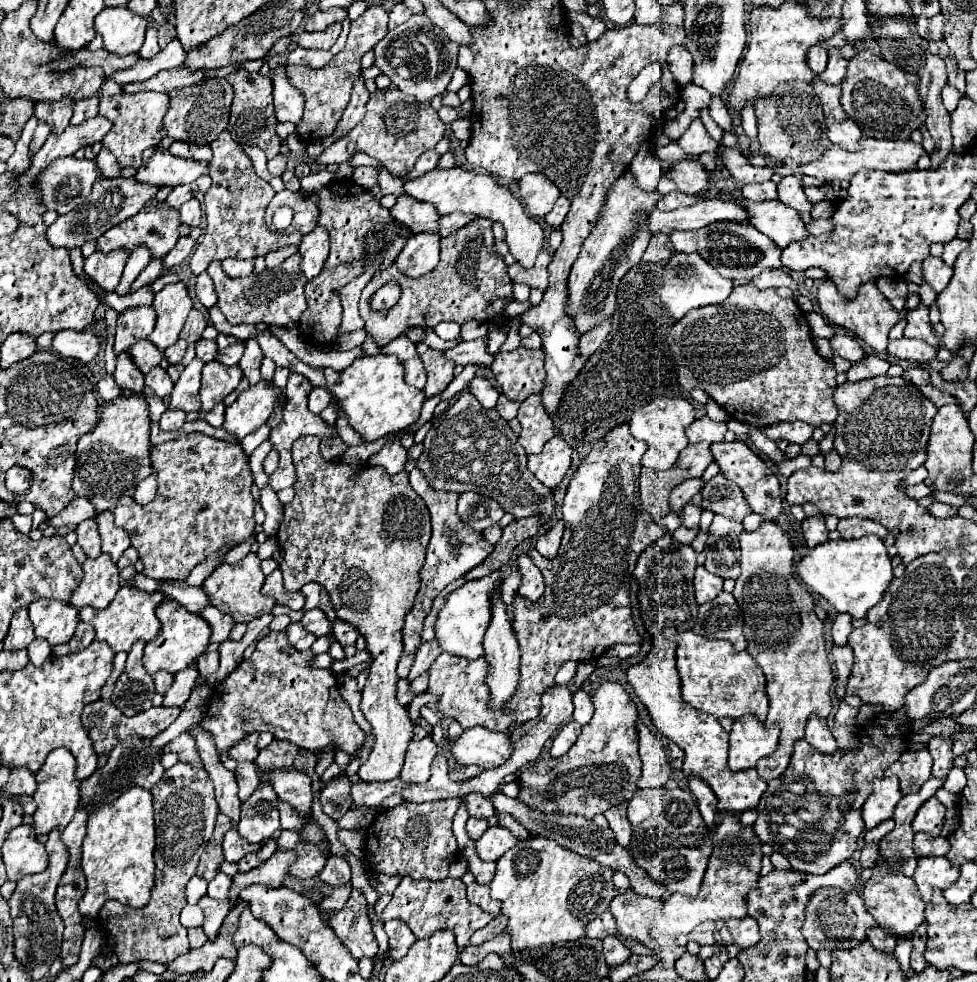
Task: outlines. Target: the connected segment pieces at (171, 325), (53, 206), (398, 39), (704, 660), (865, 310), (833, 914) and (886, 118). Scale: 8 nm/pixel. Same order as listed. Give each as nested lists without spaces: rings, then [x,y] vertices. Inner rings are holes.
[[[178,281],[178,283],[166,285],[154,297],[152,305],[156,307],[158,319],[156,319],[156,327],[150,335],[150,341],[156,343],[156,347],[160,347],[164,351],[166,347],[170,347],[178,341],[180,331],[186,323],[186,317],[192,311],[192,299],[188,295],[184,281]]]
[[[62,157],[50,163],[34,183],[46,209],[64,215],[84,203],[96,177],[100,177],[100,169],[94,161]]]
[[[424,13],[412,15],[400,27],[388,31],[388,35],[374,47],[376,53],[376,67],[382,69],[384,75],[392,79],[392,83],[406,95],[414,95],[420,103],[430,101],[436,95],[442,95],[452,79],[454,69],[458,67],[458,49],[460,45],[454,43],[444,35],[440,27],[436,27]]]
[[[694,631],[678,633],[676,645],[676,665],[682,679],[682,697],[688,705],[708,715],[714,715],[716,719],[738,719],[746,713],[756,715],[760,721],[766,719],[766,677],[748,651],[738,653],[732,643],[706,639],[702,635],[696,635]]]
[[[824,279],[818,287],[818,305],[820,311],[824,315],[824,319],[828,323],[834,323],[838,327],[844,327],[848,331],[852,331],[854,335],[858,335],[870,349],[874,349],[876,353],[884,353],[888,347],[888,331],[898,323],[898,311],[892,309],[890,301],[882,295],[882,291],[876,287],[876,283],[868,281],[862,283],[860,289],[856,291],[856,297],[848,299],[844,297],[836,285],[830,279]]]
[[[822,887],[814,891],[806,905],[806,921],[802,925],[802,933],[812,949],[820,951],[826,947],[834,951],[836,947],[856,947],[856,943],[862,943],[866,929],[872,925],[876,925],[876,921],[866,911],[864,901],[858,893],[844,893],[836,887]]]
[[[858,53],[848,63],[848,73],[842,81],[842,97],[840,105],[868,137],[874,139],[910,139],[912,131],[920,129],[926,121],[926,109],[918,93],[918,75],[908,73],[874,53],[874,57],[866,57],[866,53]]]

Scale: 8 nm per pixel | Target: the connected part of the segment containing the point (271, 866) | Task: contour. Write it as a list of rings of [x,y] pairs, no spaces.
[[[276,851],[268,861],[264,861],[260,867],[250,869],[248,873],[238,873],[234,875],[234,883],[230,889],[228,901],[232,907],[240,901],[240,891],[246,889],[248,885],[266,885],[266,887],[282,887],[284,875],[288,873],[288,863],[292,863],[292,855],[288,851]]]

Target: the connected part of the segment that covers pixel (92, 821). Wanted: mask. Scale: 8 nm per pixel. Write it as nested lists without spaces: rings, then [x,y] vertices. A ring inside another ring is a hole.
[[[132,787],[116,803],[104,805],[90,813],[88,833],[82,845],[82,869],[88,881],[86,893],[78,903],[84,917],[96,919],[106,901],[116,899],[130,907],[144,907],[150,901],[154,887],[154,847],[156,829],[152,813],[152,793],[142,787]]]

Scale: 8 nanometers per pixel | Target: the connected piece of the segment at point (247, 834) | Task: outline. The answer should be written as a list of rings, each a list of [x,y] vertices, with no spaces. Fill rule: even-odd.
[[[260,783],[258,789],[250,795],[246,803],[242,803],[242,817],[238,823],[238,831],[250,843],[262,843],[272,837],[272,833],[280,827],[276,793],[268,783]]]

